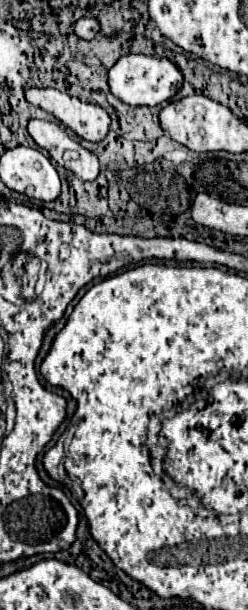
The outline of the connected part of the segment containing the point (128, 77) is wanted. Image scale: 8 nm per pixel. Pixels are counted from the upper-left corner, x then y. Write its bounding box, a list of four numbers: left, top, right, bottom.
[109,55,183,107]

